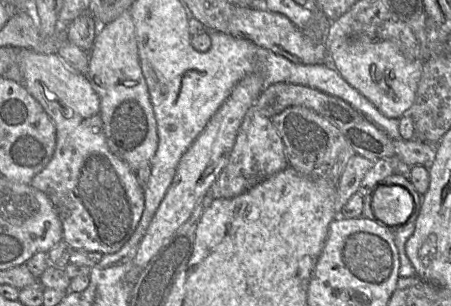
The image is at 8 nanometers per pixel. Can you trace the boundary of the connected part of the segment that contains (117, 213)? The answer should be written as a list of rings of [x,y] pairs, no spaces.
[[[19,48],[17,59],[23,84],[41,104],[56,130],[56,147],[49,163],[31,181],[32,187],[47,195],[62,223],[62,238],[74,250],[86,253],[114,254],[136,230],[145,207],[145,192],[136,171],[114,155],[106,142],[100,116],[100,99],[85,74],[70,69],[58,54],[43,54]]]

